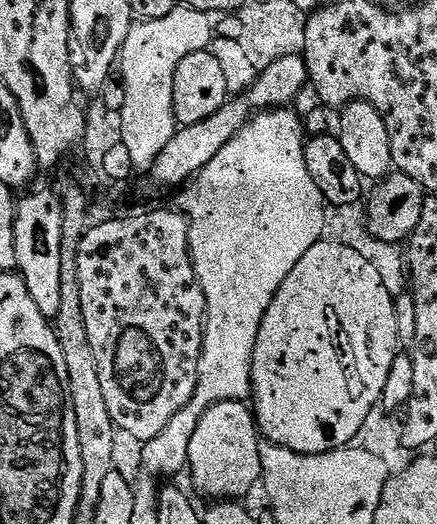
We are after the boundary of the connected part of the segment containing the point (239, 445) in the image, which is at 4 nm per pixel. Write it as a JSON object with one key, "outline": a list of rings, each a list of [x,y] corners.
{"outline":[[[241,401],[217,403],[201,415],[197,431],[189,442],[189,474],[195,489],[207,499],[243,499],[260,484],[263,475],[261,463],[261,434],[255,423],[250,404]]]}

